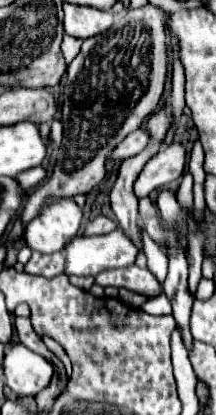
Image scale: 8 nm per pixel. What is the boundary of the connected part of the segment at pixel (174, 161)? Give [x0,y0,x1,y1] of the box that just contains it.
[134,144,186,198]

